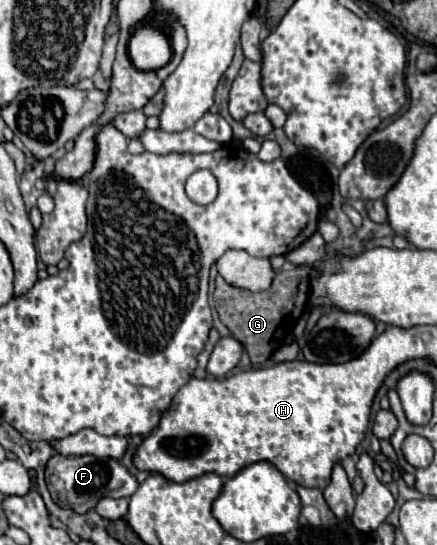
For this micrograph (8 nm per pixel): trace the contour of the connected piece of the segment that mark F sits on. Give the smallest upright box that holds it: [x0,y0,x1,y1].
[47,456,137,514]

